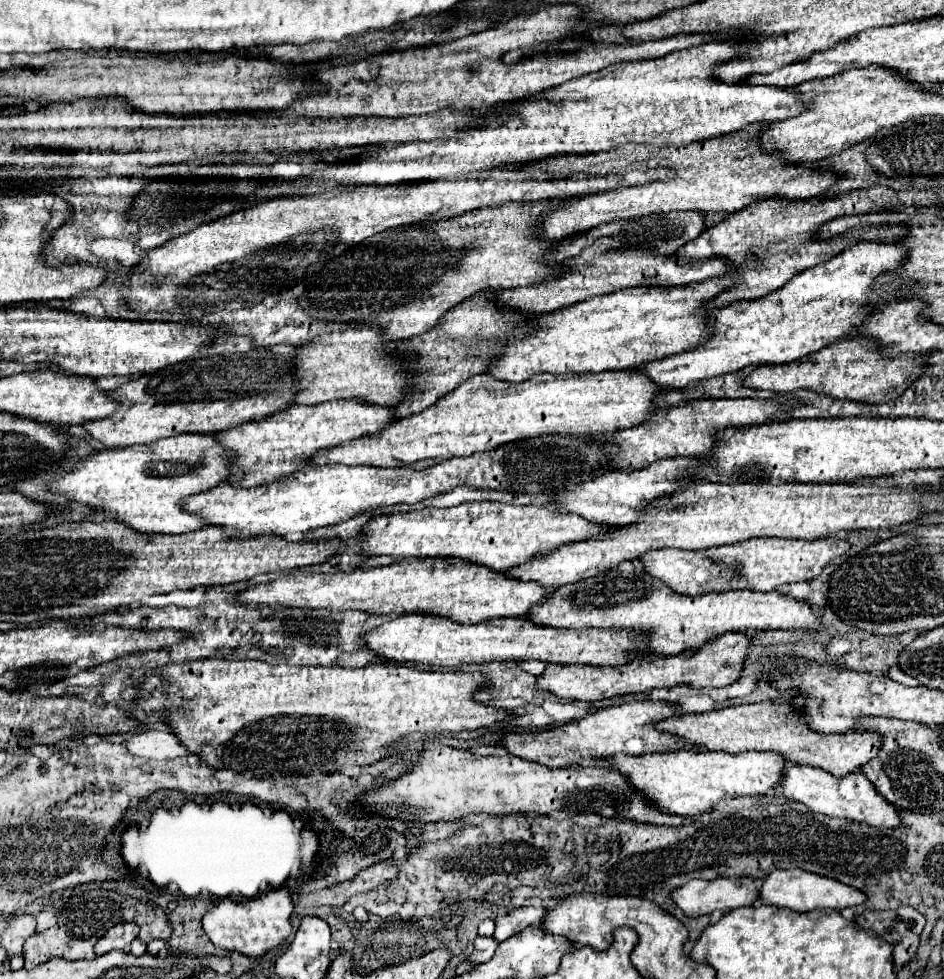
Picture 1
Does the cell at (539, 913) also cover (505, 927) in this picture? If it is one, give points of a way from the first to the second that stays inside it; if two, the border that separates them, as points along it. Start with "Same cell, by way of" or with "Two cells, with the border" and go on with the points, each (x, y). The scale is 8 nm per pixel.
Same cell, by way of (522, 916)

